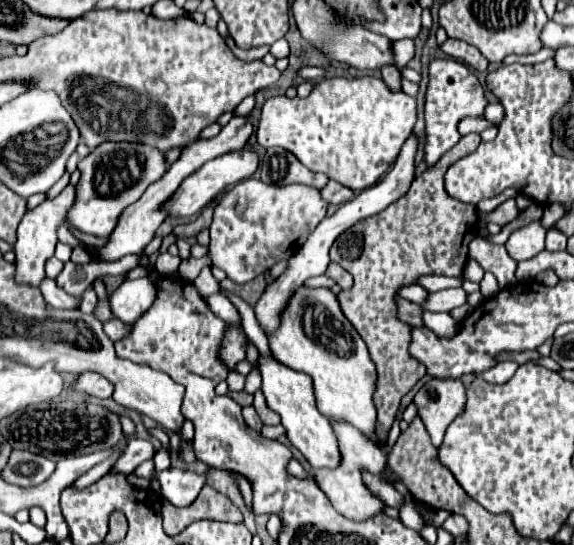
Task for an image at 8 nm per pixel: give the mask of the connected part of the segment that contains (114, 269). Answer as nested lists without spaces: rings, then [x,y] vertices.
[[[123,256],[121,260],[107,264],[99,260],[91,260],[89,264],[73,264],[73,262],[65,262],[61,274],[57,276],[57,284],[59,288],[63,288],[69,296],[81,298],[81,294],[95,284],[97,278],[105,278],[105,276],[121,276],[123,272],[129,272],[133,268],[139,266],[139,256]]]

